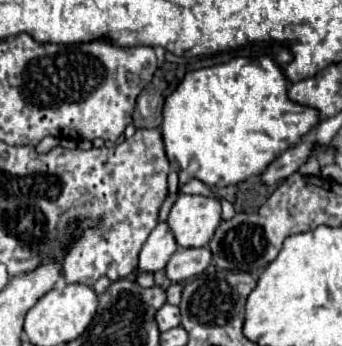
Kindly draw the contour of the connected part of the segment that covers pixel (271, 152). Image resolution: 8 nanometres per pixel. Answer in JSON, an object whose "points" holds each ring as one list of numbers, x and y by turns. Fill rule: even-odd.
{"points":[[259,56,259,60,233,58,227,64,189,72,183,84,165,100,161,132,169,164,179,174,179,188,193,178,199,178,207,186,231,186,263,174,281,152,295,146,319,124,319,120,317,108,307,108,289,100,287,76,283,70,269,56],[191,162,197,164,195,172,189,170]]}

